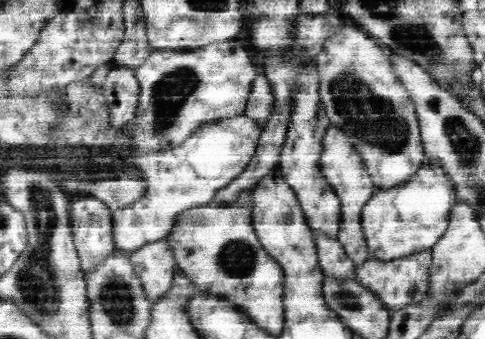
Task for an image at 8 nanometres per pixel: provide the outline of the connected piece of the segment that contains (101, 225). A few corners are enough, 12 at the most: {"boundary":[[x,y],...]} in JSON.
{"boundary":[[95,196],[71,198],[72,240],[84,274],[116,253],[113,214]]}

